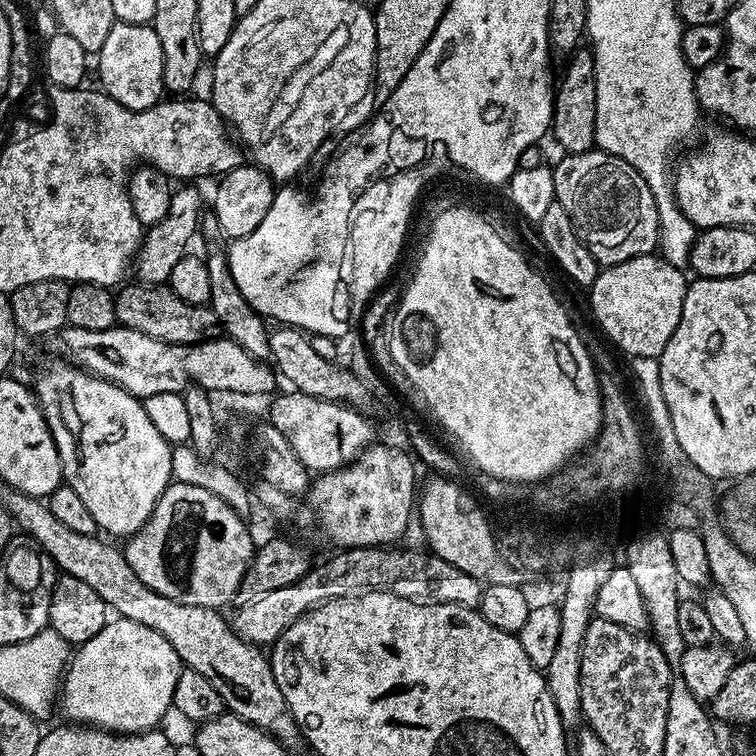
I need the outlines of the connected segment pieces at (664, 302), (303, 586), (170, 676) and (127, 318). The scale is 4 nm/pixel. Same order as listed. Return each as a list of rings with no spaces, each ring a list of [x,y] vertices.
[[[656,254],[607,265],[590,289],[592,312],[601,330],[629,357],[659,357],[678,326],[678,318],[682,318],[682,302],[689,286],[684,274]]]
[[[377,546],[374,548],[346,548],[343,550],[333,551],[332,557],[329,560],[324,560],[320,565],[318,563],[308,569],[303,577],[298,581],[294,581],[292,585],[284,586],[278,590],[272,590],[270,593],[262,594],[256,600],[249,604],[242,605],[235,609],[233,616],[230,616],[230,627],[239,634],[244,640],[257,646],[271,646],[275,644],[276,639],[287,630],[291,624],[300,616],[311,612],[313,608],[317,608],[319,604],[324,604],[328,600],[340,600],[343,596],[359,596],[362,592],[389,592],[398,598],[406,598],[412,600],[416,604],[457,604],[458,606],[466,606],[467,608],[479,609],[480,607],[480,593],[482,591],[482,584],[475,580],[470,574],[466,574],[466,570],[458,570],[458,566],[450,566],[450,562],[446,562],[442,558],[438,558],[436,553],[431,550],[423,550],[424,552],[415,552],[412,548],[400,548],[401,546]]]
[[[123,618],[109,619],[90,642],[79,645],[68,661],[64,670],[64,678],[58,693],[59,711],[64,711],[65,721],[76,726],[91,726],[106,732],[117,734],[135,734],[155,729],[156,724],[172,708],[174,686],[178,682],[178,674],[182,665],[174,646],[158,634],[158,630],[150,630],[150,626],[142,626],[138,622],[130,622]]]
[[[125,283],[119,289],[121,292],[115,293],[116,319],[123,327],[150,334],[150,338],[158,338],[171,344],[200,344],[203,340],[221,335],[222,329],[218,318],[208,304],[182,302],[182,298],[178,298],[178,294],[174,294],[167,286],[131,283]]]

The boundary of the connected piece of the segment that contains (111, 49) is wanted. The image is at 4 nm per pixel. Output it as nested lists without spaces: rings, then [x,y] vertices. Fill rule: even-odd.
[[[113,24],[110,34],[106,34],[106,42],[102,42],[102,50],[98,53],[100,60],[100,84],[107,95],[113,96],[122,106],[131,112],[141,112],[159,104],[165,95],[162,78],[162,42],[158,42],[158,34],[146,24]]]

